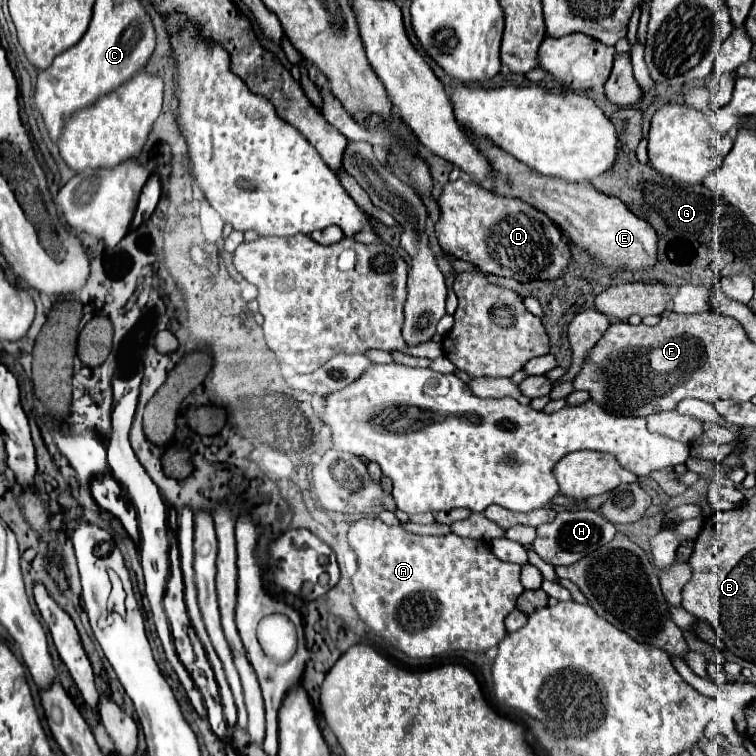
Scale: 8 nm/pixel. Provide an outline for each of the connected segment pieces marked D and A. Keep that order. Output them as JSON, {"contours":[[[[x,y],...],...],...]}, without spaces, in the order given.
{"contours":[[[[464,179],[450,181],[442,195],[438,197],[438,205],[442,215],[436,223],[436,237],[444,251],[454,253],[462,261],[470,261],[480,267],[484,273],[494,273],[502,277],[512,277],[518,283],[528,281],[548,281],[564,275],[564,267],[568,267],[568,239],[562,231],[538,209],[530,207],[520,199],[506,199],[492,195],[488,189],[482,189],[478,183],[468,183]]],[[[362,517],[358,521],[354,521],[348,529],[348,543],[354,549],[356,557],[358,557],[358,569],[352,575],[352,605],[358,611],[360,619],[374,629],[388,645],[400,649],[402,653],[406,653],[408,657],[434,657],[440,655],[444,651],[452,651],[452,649],[464,649],[464,651],[486,651],[494,645],[500,643],[500,639],[506,635],[506,627],[504,627],[504,619],[506,615],[516,607],[516,599],[518,595],[524,591],[522,583],[520,583],[520,565],[514,563],[506,563],[500,561],[490,547],[480,541],[480,539],[470,539],[470,537],[460,537],[456,533],[448,533],[448,535],[414,535],[404,531],[400,525],[398,527],[390,527],[386,523],[382,523],[376,517]]]]}

